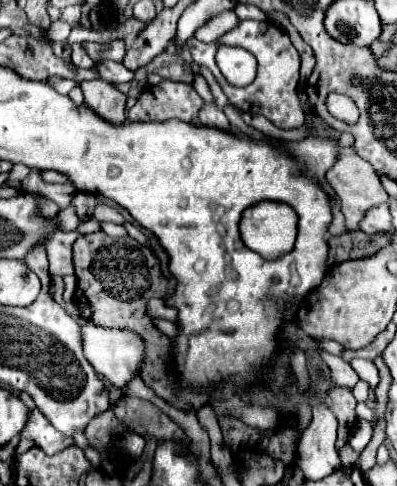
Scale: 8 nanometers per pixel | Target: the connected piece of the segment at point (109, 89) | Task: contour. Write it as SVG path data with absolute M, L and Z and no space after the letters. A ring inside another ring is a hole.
M91 80L80 84L85 94L85 104L97 110L97 114L105 116L109 122L125 120L125 98L113 84L105 80Z

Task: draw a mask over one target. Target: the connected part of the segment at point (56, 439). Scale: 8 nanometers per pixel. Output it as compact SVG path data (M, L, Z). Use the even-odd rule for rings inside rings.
M33 410L31 412L31 418L27 422L27 426L23 428L21 432L21 438L29 438L29 440L35 440L35 444L47 454L47 456L53 456L61 450L65 450L67 446L73 444L71 438L59 434L51 422L39 412L39 410Z

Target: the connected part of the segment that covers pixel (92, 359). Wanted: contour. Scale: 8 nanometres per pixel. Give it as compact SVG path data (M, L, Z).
M91 322L81 326L81 346L83 346L83 354L85 354L87 362L93 366L93 370L99 376L107 378L117 388L125 386L137 374L137 366L143 360L143 348L145 348L143 340L139 340L139 336L135 332L103 328L103 326L97 326Z

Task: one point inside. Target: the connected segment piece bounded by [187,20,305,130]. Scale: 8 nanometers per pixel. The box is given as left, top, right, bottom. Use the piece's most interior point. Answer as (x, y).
(273, 94)

